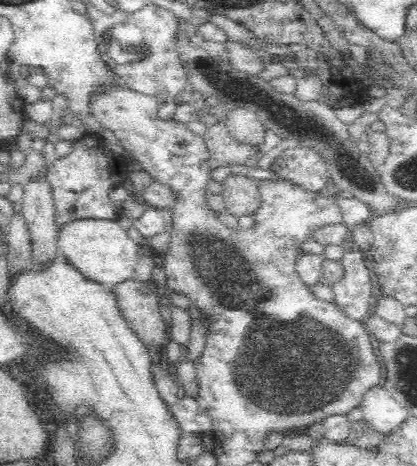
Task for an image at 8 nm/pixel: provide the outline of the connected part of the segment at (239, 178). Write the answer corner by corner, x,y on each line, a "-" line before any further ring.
228,175
220,185
223,188
220,194
223,197
224,209
237,218
254,214
262,203
256,179
243,175

